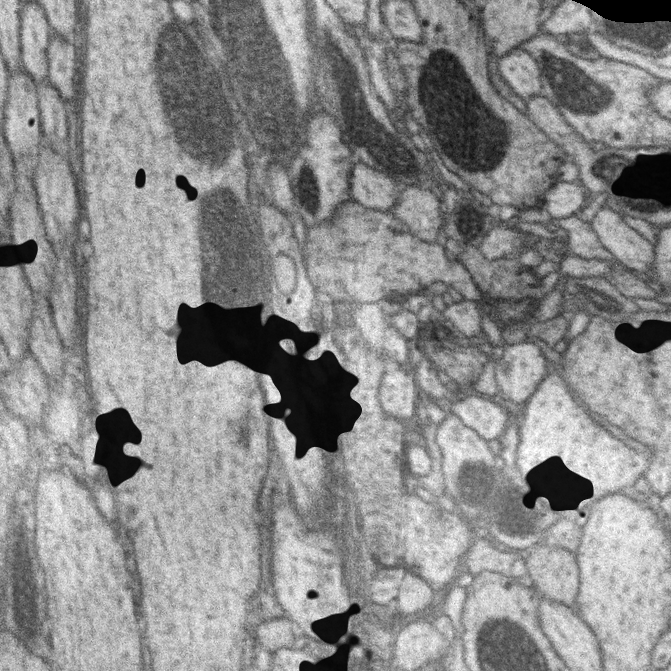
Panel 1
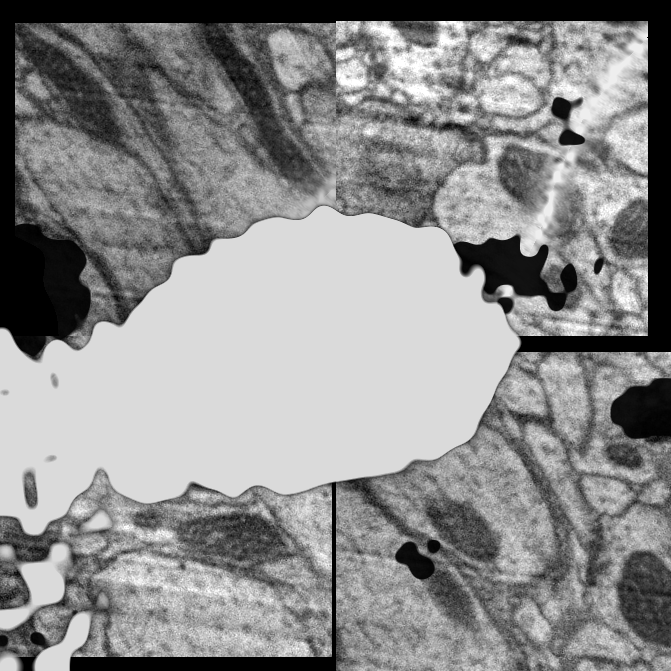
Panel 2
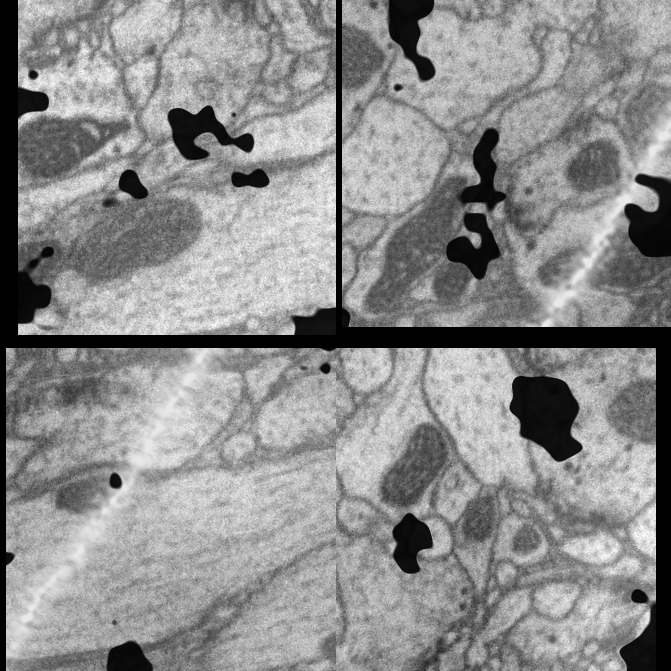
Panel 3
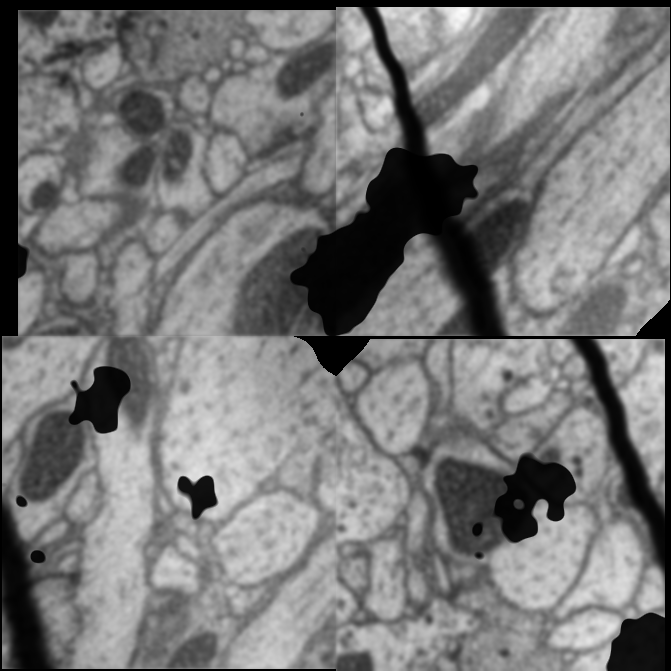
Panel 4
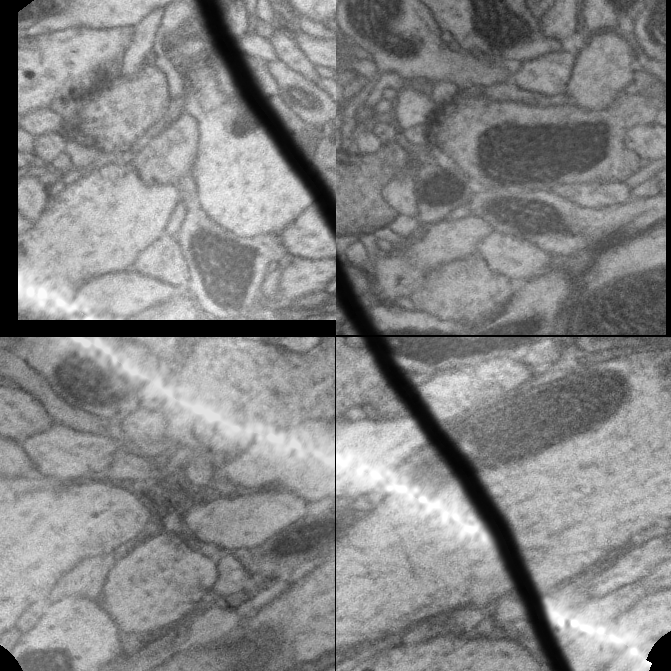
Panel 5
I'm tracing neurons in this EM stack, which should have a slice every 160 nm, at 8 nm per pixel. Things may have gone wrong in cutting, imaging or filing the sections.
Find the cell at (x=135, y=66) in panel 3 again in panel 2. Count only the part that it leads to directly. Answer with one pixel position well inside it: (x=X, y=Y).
(x=606, y=493)

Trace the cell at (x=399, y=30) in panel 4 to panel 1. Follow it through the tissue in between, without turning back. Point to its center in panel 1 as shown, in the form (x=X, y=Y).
(x=400, y=528)

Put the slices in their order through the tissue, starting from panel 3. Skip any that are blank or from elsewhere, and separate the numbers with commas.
3, 1, 5, 4, 2

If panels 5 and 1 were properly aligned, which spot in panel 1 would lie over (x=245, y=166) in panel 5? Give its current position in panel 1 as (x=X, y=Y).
(x=594, y=444)

